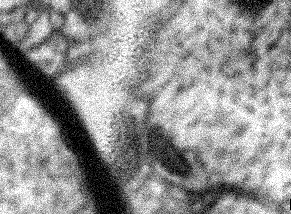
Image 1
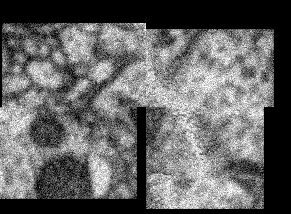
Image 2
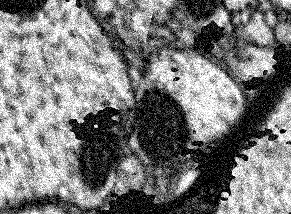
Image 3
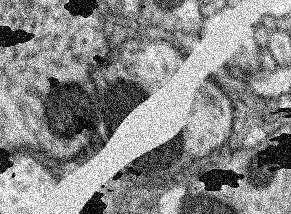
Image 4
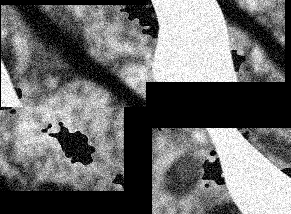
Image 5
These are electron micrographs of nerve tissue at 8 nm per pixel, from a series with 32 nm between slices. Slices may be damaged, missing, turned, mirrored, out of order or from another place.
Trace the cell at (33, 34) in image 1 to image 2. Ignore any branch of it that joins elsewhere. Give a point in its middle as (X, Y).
(80, 49)

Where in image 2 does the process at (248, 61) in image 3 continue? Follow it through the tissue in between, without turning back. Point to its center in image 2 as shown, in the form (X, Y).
(44, 74)

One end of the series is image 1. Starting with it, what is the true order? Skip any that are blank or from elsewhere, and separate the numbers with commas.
1, 3, 5, 4, 2

